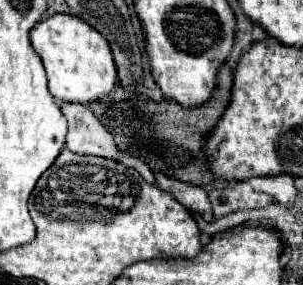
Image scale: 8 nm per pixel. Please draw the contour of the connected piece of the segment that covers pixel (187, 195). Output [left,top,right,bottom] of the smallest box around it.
[155,174,211,220]

